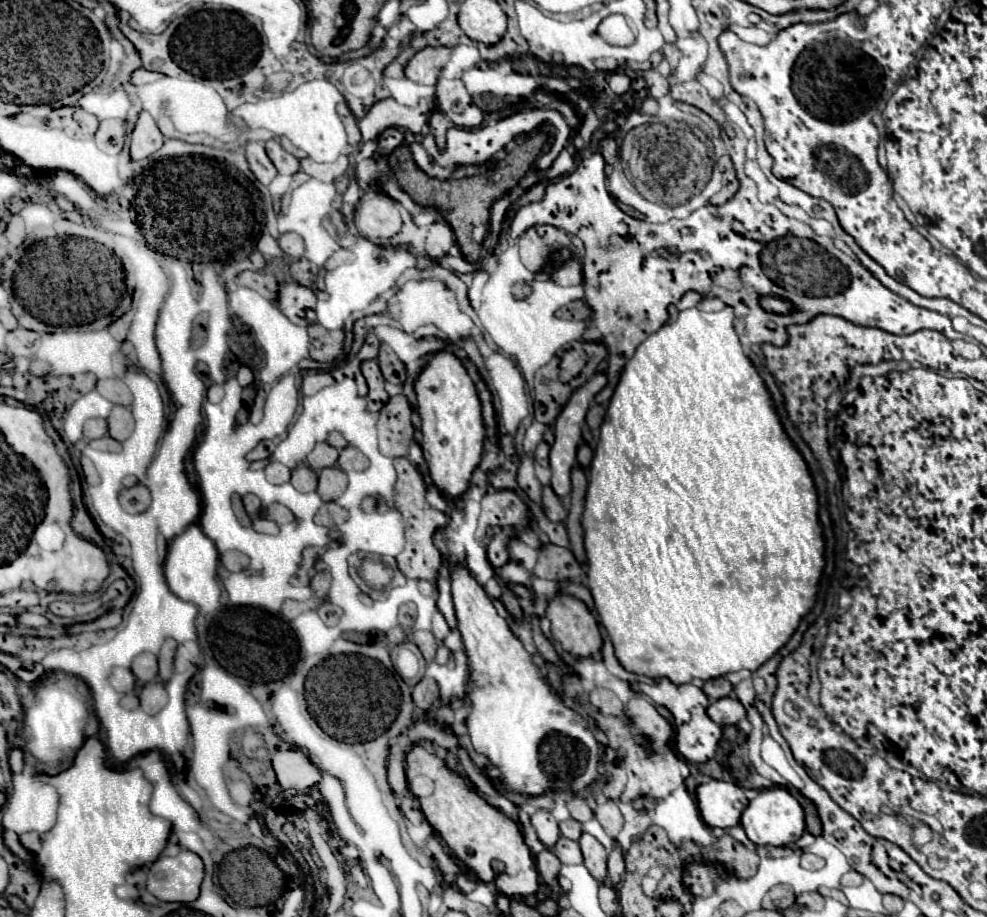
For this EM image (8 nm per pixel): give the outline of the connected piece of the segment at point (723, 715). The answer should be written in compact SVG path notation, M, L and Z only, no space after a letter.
M725 696L725 698L719 698L715 702L709 704L707 708L707 716L719 724L719 726L725 726L725 724L737 724L739 720L745 718L745 708L743 704L733 698L733 696Z

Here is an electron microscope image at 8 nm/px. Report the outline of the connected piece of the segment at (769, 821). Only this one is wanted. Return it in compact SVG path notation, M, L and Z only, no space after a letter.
M767 788L749 802L747 810L741 814L741 826L747 838L757 846L789 846L805 832L803 808L785 788Z

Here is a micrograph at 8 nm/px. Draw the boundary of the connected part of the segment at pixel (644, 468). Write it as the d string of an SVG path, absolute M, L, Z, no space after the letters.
M687 308L679 312L675 322L663 324L649 334L637 348L633 358L625 364L619 384L601 424L601 442L595 450L589 468L589 486L585 496L583 530L587 552L589 590L593 594L599 622L607 628L615 646L615 656L633 674L649 678L669 678L673 684L687 684L695 678L711 680L739 670L757 670L767 662L795 632L799 620L811 610L825 566L823 560L823 532L817 520L817 492L803 456L793 448L783 432L777 414L771 408L771 396L745 358L739 338L733 330L733 310L703 312Z

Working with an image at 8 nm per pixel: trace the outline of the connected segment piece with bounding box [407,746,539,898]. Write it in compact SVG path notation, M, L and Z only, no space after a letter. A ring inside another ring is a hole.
M413 746L411 752L407 754L407 780L409 780L409 790L417 798L425 820L449 846L453 856L459 862L463 862L469 870L473 870L481 882L487 884L495 882L497 892L505 894L507 898L511 896L525 898L537 892L539 882L537 882L535 862L527 844L523 842L517 822L513 822L501 810L487 806L487 802L483 802L483 798L479 798L479 794L475 794L473 790L467 790L463 778L451 774L447 764L441 758L429 754L423 746ZM493 860L505 862L505 874L493 878L493 868L491 868Z

